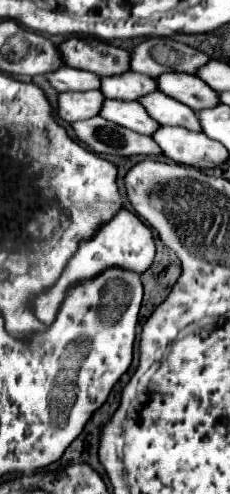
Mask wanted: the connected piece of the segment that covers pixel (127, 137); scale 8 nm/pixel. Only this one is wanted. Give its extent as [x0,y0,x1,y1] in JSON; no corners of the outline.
[71,116,161,156]

